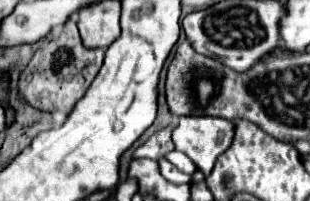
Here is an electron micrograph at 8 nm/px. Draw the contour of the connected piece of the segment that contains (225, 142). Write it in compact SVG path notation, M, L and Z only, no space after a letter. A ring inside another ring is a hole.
M194 116L180 118L174 128L176 150L184 152L206 176L210 174L216 158L226 152L234 140L234 124L224 118Z

